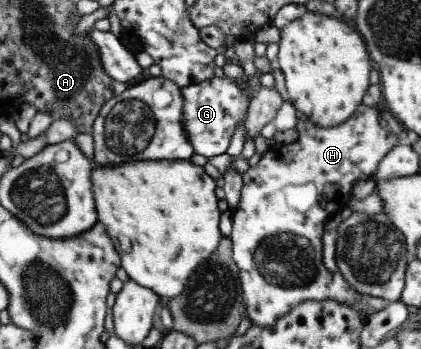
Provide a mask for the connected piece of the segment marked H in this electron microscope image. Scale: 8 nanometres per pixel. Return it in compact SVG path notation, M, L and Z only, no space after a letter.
M360 103L354 113L350 114L350 117L348 117L346 121L334 127L320 127L314 125L314 122L310 121L308 117L300 115L295 126L298 132L298 138L290 144L274 145L272 148L269 148L261 154L259 161L254 166L248 167L248 169L241 174L242 188L239 192L239 199L238 203L236 203L235 210L232 210L231 213L231 232L229 238L231 242L231 257L239 270L241 300L246 309L245 316L250 320L250 323L257 328L273 326L276 320L283 318L292 308L295 308L299 303L305 301L334 300L337 304L345 305L352 311L358 312L358 314L363 313L362 311L357 311L357 308L355 308L355 305L361 300L361 294L350 287L338 271L332 274L324 267L321 255L321 236L322 232L324 232L322 227L325 222L342 208L344 204L343 197L350 194L354 182L356 182L356 180L370 178L370 174L376 172L376 166L378 166L380 158L382 158L392 146L398 145L398 135L393 134L388 128L380 127L380 122L378 121L380 108L381 107L375 105L366 106Z

